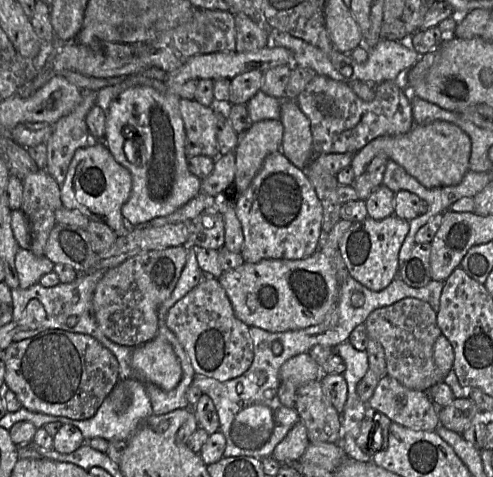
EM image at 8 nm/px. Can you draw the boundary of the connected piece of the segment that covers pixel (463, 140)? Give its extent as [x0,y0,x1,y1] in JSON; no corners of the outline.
[350,120,471,188]

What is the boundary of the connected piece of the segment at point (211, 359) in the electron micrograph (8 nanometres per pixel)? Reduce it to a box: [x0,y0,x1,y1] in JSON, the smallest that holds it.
[166,278,253,381]

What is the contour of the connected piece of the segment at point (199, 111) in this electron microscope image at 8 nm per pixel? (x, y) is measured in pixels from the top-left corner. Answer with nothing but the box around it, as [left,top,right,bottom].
[179,98,220,159]

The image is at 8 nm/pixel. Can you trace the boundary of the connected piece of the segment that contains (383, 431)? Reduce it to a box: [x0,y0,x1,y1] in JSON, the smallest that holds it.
[357,407,392,456]

